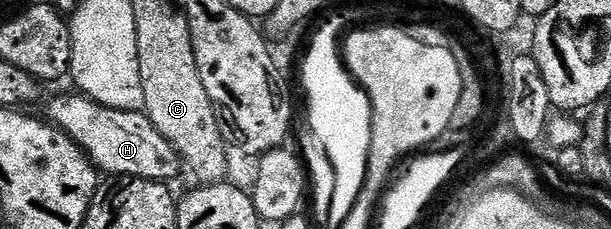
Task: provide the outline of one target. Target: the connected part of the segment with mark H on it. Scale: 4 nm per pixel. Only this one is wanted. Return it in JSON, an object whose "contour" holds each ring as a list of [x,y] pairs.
{"contour":[[[59,96],[47,108],[46,119],[67,133],[81,146],[84,154],[100,173],[107,172],[111,178],[134,178],[136,180],[158,180],[172,182],[181,172],[179,152],[153,126],[147,113],[140,110],[130,112],[99,104],[89,96]]]}

